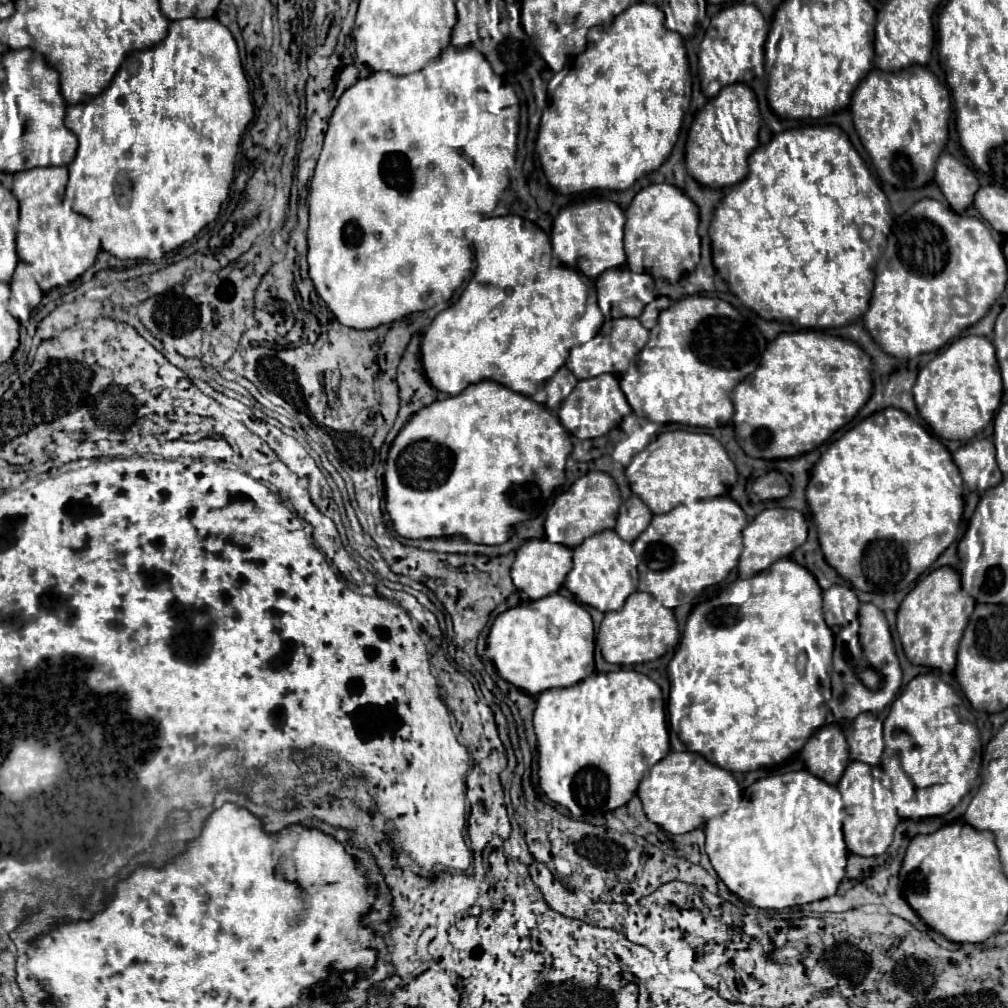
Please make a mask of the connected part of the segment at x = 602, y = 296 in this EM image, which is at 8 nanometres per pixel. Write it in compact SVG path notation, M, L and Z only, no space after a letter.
M628 266L612 268L596 280L598 306L606 320L634 316L638 318L646 304L656 298L654 278L650 274L634 274Z

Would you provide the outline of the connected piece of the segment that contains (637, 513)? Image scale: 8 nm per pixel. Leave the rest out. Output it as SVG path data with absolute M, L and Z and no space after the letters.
M630 496L620 506L620 514L618 514L618 522L614 530L626 542L634 542L640 536L640 532L646 530L650 520L652 520L650 508L638 496Z

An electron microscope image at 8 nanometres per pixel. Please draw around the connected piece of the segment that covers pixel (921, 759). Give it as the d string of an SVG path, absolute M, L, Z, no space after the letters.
M920 674L912 678L904 686L902 694L892 702L884 720L884 744L886 748L880 768L892 780L892 792L900 818L920 820L948 814L962 800L962 796L970 791L969 782L978 778L981 765L974 759L982 750L978 730L972 724L972 714L954 688L934 674Z

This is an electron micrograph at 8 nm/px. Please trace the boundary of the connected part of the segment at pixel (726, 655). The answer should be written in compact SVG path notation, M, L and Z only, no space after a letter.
M780 559L774 562L764 572L759 572L752 578L738 579L716 598L698 604L690 618L688 618L682 632L680 646L668 664L668 678L670 678L670 693L667 700L669 724L680 740L682 740L682 726L684 726L684 744L690 752L702 754L708 762L730 770L730 772L750 772L763 767L774 767L781 765L798 754L804 746L804 742L812 736L816 728L820 728L828 714L828 702L832 698L831 676L832 674L832 652L834 652L834 636L828 628L823 616L822 588L818 585L816 578L793 559Z

